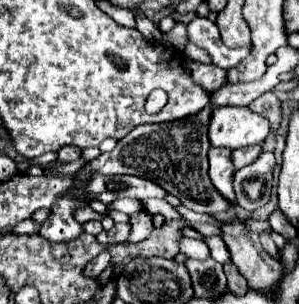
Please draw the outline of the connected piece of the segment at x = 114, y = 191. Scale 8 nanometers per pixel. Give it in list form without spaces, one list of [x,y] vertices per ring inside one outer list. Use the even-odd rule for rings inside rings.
[[[98,175],[92,179],[92,183],[88,185],[90,191],[90,199],[98,199],[108,205],[118,197],[130,197],[130,199],[138,199],[144,201],[148,197],[158,197],[164,199],[166,191],[150,181],[150,179],[142,179],[142,177],[134,177],[134,175],[112,175],[112,177],[104,177]],[[100,191],[100,195],[98,195]]]

